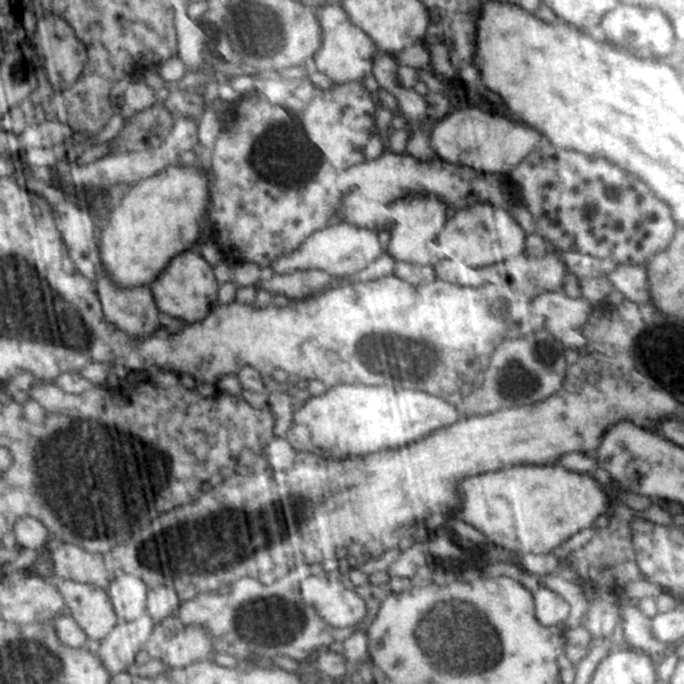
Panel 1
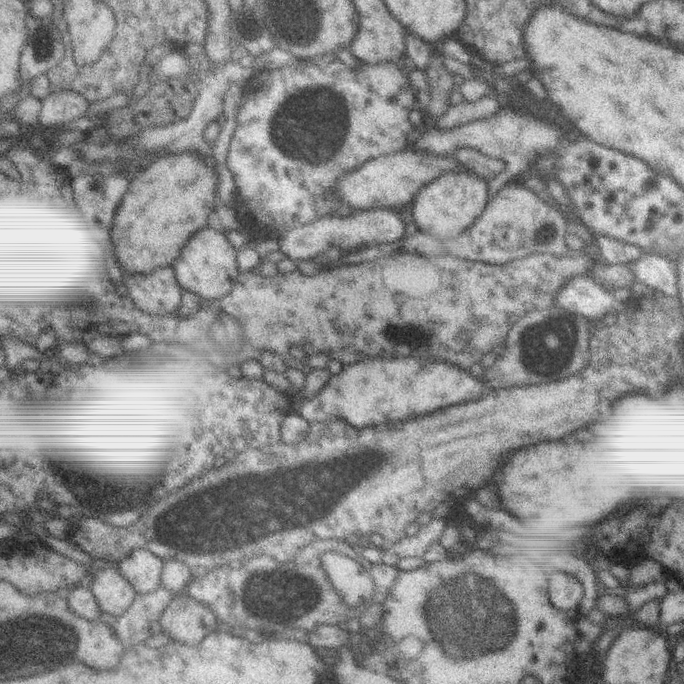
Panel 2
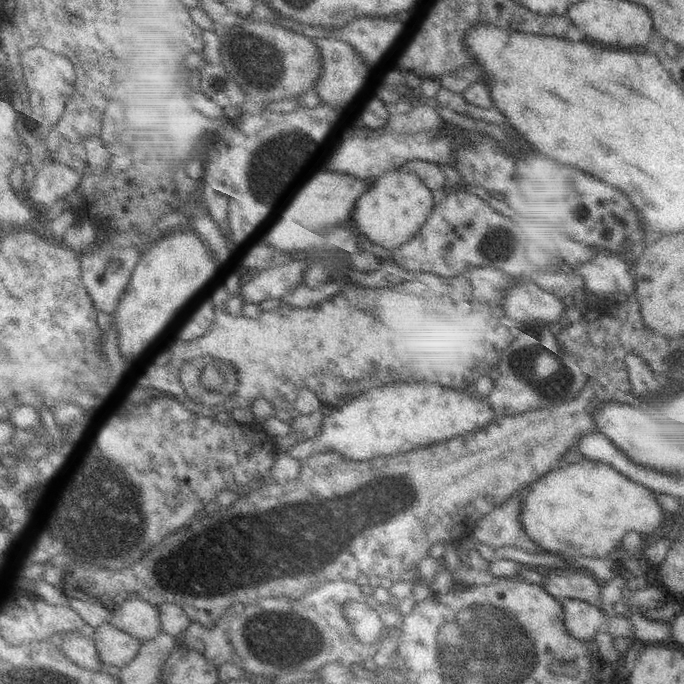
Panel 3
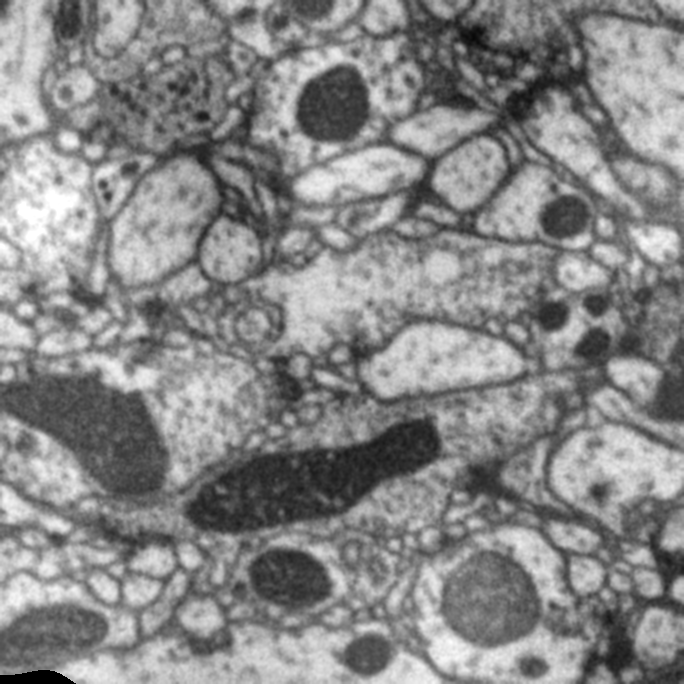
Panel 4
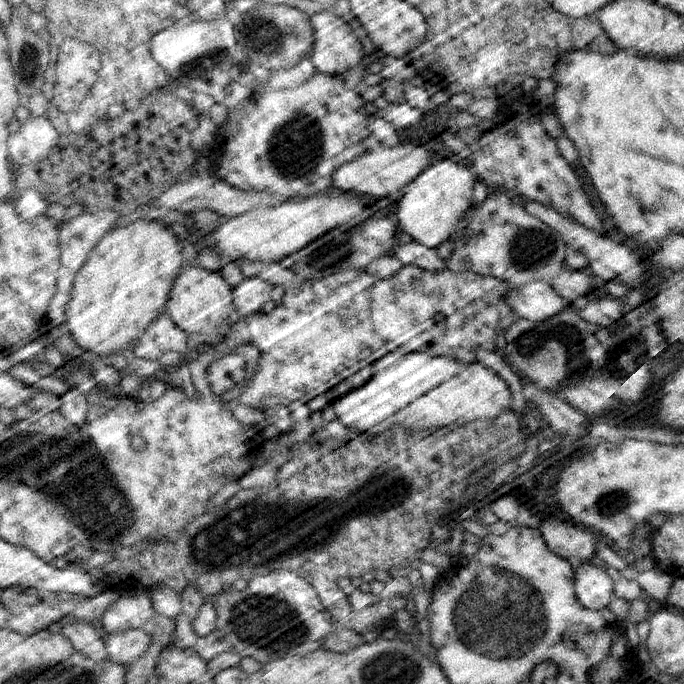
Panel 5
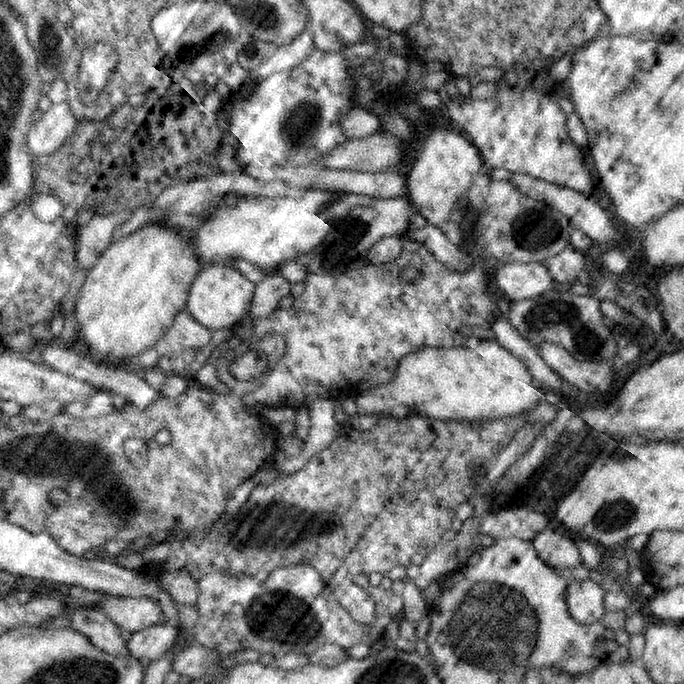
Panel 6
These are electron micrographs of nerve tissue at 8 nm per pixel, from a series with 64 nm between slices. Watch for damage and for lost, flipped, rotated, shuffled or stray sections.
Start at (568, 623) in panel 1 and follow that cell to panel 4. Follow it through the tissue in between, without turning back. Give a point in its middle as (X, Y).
(570, 536)

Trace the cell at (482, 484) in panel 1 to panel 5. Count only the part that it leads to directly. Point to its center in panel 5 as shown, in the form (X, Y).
(619, 485)

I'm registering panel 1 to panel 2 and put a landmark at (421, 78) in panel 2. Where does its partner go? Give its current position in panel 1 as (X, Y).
(382, 84)

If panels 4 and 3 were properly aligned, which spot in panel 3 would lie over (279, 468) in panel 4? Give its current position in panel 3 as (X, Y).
(252, 523)

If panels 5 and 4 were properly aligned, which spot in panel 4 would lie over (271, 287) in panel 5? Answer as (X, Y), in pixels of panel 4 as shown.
(302, 240)

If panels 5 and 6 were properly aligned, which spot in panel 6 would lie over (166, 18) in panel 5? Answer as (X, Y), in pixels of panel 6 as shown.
(171, 2)

